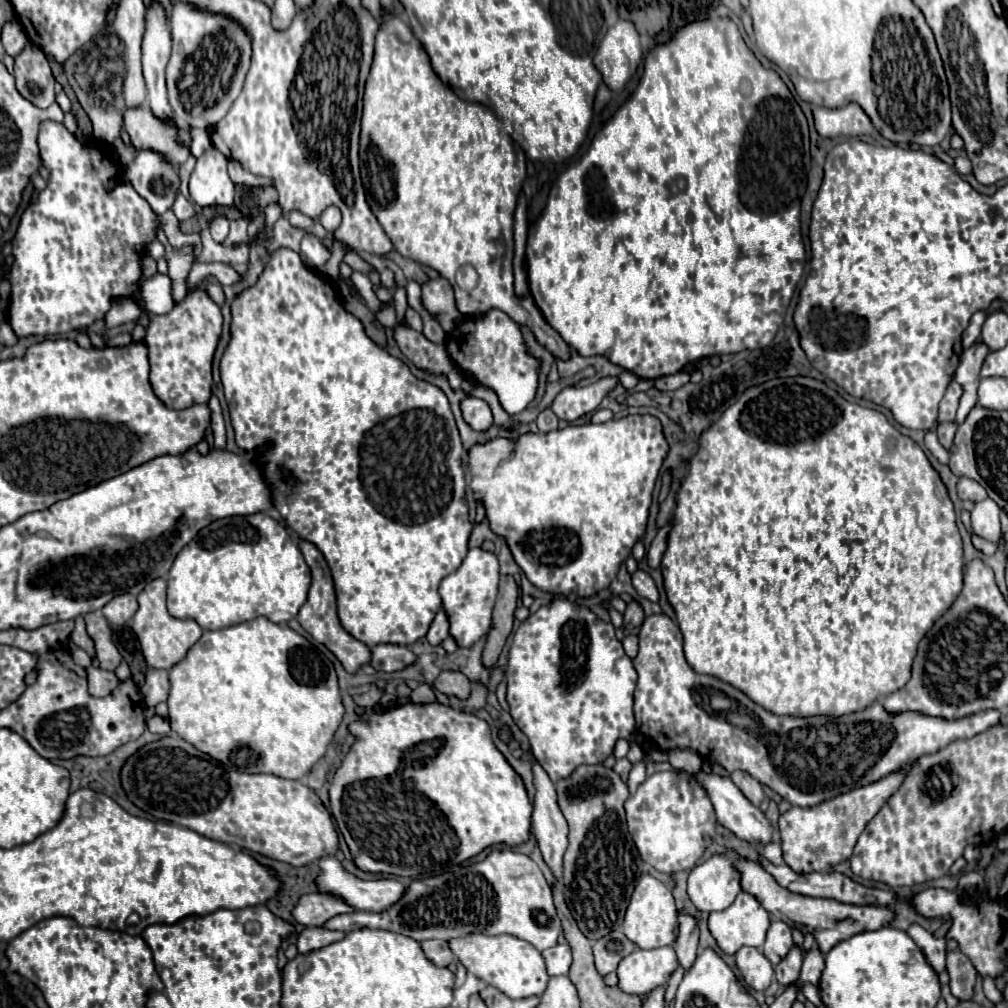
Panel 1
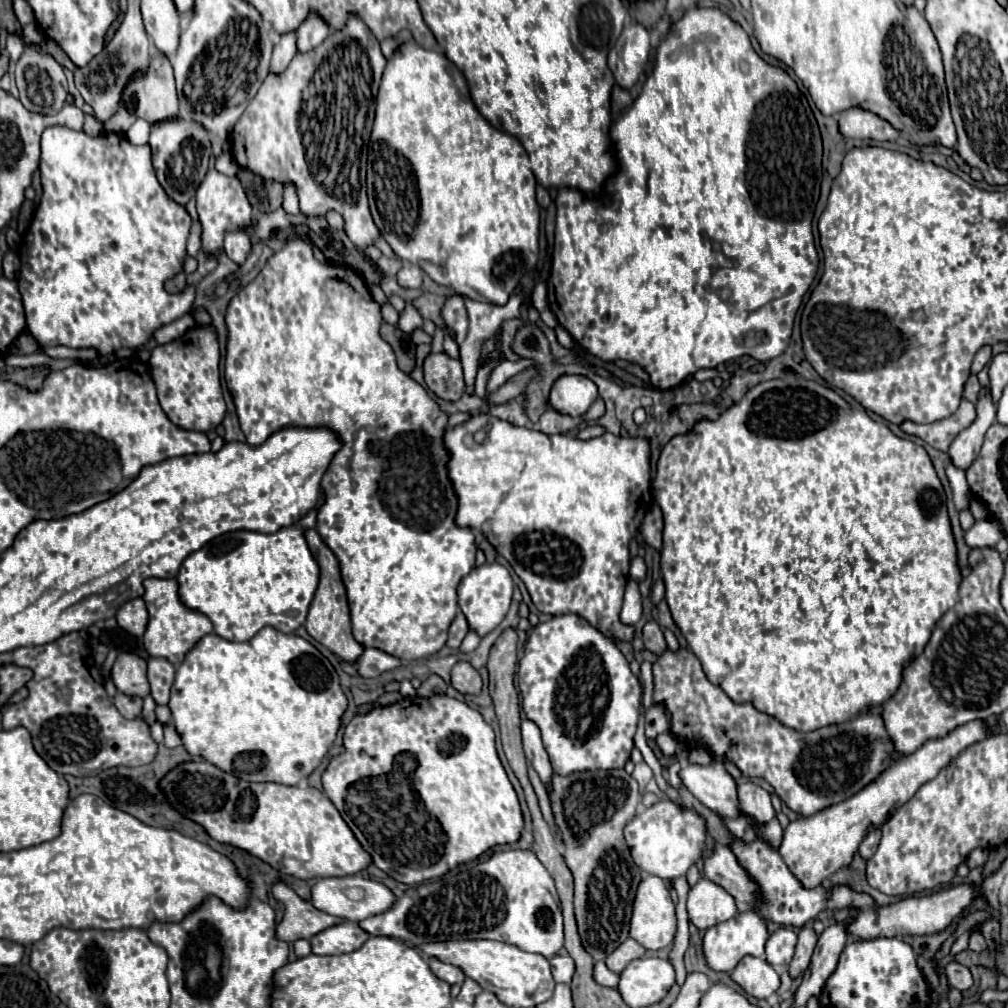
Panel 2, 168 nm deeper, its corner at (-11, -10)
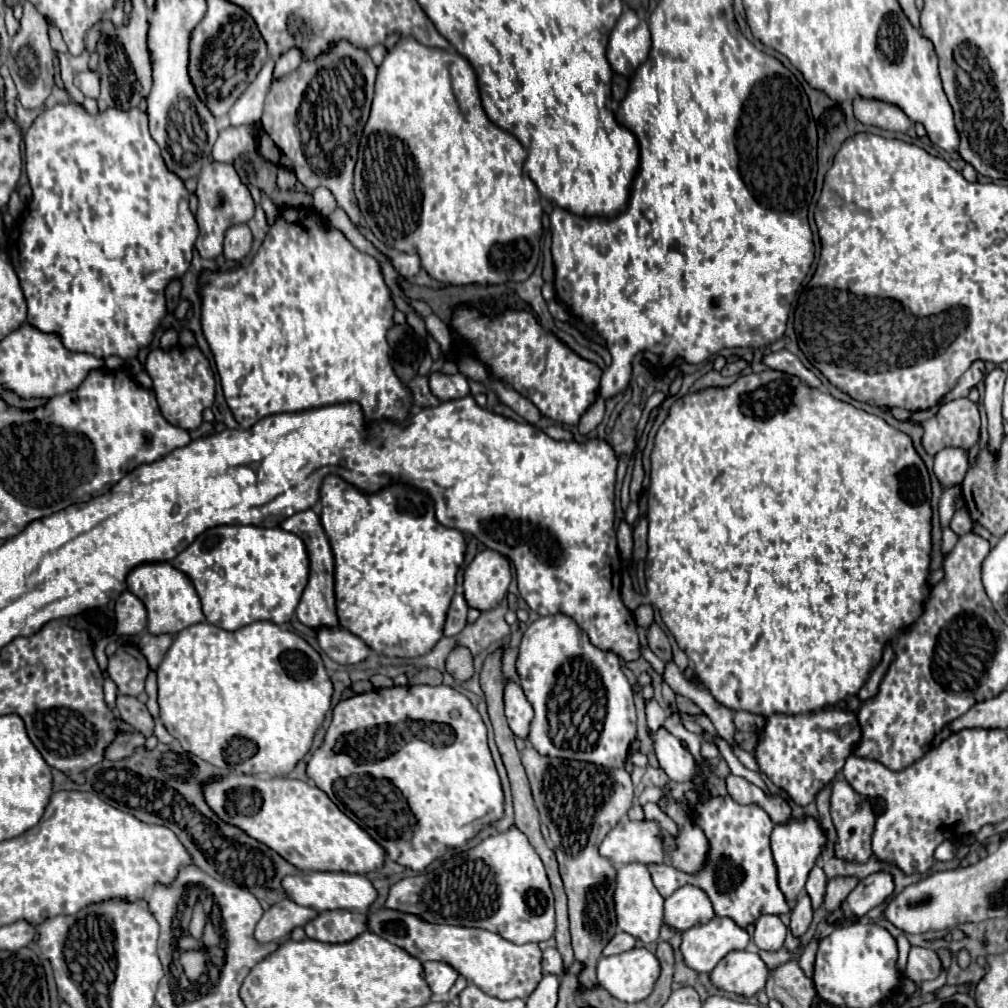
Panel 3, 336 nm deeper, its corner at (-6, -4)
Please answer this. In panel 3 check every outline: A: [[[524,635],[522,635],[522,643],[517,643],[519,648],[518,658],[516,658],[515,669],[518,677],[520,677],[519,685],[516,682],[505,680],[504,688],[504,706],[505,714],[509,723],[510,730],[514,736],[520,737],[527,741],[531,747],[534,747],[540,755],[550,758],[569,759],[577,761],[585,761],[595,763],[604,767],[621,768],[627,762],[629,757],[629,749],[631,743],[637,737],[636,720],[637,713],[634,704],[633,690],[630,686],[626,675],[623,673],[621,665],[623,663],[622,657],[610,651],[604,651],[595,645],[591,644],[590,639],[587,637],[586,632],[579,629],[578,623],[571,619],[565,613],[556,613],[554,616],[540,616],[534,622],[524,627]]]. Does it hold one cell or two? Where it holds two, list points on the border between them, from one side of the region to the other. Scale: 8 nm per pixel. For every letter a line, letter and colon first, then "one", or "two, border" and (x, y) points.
A: two, border (519, 684), (523, 695), (533, 710), (527, 735), (528, 742)

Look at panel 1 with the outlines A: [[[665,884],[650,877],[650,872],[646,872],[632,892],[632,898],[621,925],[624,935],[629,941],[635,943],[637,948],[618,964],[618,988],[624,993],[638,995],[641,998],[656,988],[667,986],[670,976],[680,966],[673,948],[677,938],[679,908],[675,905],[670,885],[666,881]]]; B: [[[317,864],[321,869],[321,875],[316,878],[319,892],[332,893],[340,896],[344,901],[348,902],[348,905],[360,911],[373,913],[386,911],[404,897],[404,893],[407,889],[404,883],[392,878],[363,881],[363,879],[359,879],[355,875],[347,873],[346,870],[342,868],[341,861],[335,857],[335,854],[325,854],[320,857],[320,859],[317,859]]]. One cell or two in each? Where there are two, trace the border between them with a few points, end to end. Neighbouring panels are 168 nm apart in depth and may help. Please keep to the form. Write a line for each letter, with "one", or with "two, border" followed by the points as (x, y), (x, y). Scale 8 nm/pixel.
A: two, border (672, 946), (664, 945), (648, 949), (637, 948)
B: one

